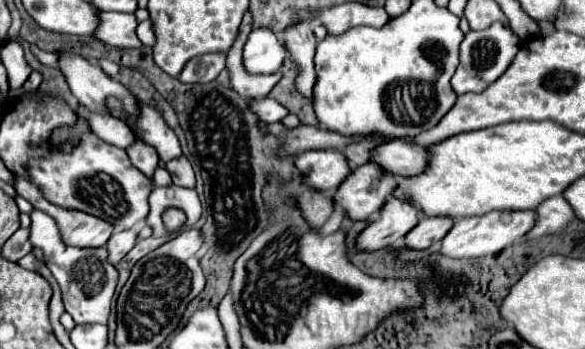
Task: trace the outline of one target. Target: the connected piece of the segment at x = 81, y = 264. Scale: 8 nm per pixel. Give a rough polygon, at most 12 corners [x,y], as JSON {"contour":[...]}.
{"contour":[[31,213],[33,247],[63,291],[75,323],[107,323],[119,279],[107,249],[61,241]]}

